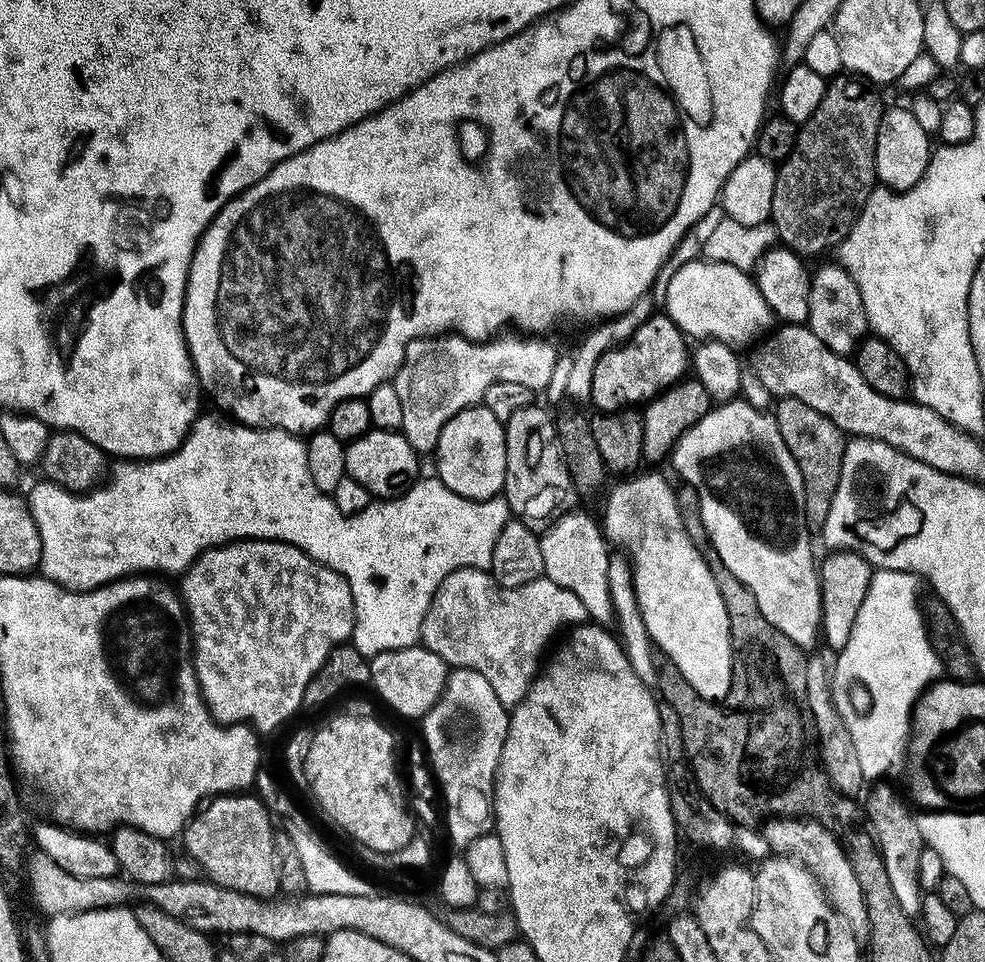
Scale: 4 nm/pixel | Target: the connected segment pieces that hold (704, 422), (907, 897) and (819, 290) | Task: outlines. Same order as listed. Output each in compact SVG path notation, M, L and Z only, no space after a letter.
M733 398L717 403L694 427L686 430L686 434L682 434L682 438L676 444L676 449L672 451L670 464L676 467L677 474L681 476L679 479L683 483L689 484L698 494L700 513L702 514L702 522L708 540L712 543L712 548L718 554L718 558L722 558L726 570L730 570L730 574L734 574L734 578L738 578L738 582L742 582L742 586L746 586L750 590L750 594L754 594L754 598L758 602L758 610L762 610L762 614L766 614L766 622L770 622L778 630L782 630L782 634L786 634L786 638L790 638L790 642L794 642L799 648L812 650L811 648L815 646L816 640L818 644L822 636L820 630L820 574L818 560L817 557L812 557L812 540L814 540L814 536L813 533L809 532L808 523L804 517L802 474L798 470L798 462L794 462L794 458L778 430L775 415L750 406L742 398Z
M876 782L871 785L872 793L866 804L866 820L870 831L880 845L880 853L886 862L886 874L890 877L890 887L905 915L916 918L920 915L922 889L918 878L918 862L922 862L922 850L926 847L920 829L918 816L912 813L912 808L900 797L900 792L888 782Z
M820 268L811 273L810 286L810 314L808 315L808 329L830 350L839 356L855 353L857 344L864 339L869 331L866 310L862 306L862 294L854 282L854 278L845 268Z

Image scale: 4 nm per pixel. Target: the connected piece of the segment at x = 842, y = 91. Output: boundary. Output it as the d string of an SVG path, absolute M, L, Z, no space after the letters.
M840 74L829 83L822 103L808 121L799 125L794 150L776 169L774 202L770 223L776 230L779 243L792 249L797 256L820 256L823 252L839 249L850 234L854 222L868 205L878 179L875 170L875 146L878 142L879 120L886 109L877 89L865 79L853 74Z

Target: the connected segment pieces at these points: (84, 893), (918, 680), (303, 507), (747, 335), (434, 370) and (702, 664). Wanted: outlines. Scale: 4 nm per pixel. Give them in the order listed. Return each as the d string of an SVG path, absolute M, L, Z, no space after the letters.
M39 850L31 853L26 864L28 872L28 888L32 891L32 900L45 912L45 917L69 916L71 912L89 912L103 908L122 908L129 902L127 879L119 875L106 878L82 878L62 870L52 859Z
M885 568L873 571L872 581L870 582L870 590L866 594L865 600L862 602L862 607L858 610L858 618L854 618L854 630L850 630L850 642L846 642L844 648L839 649L838 655L840 656L836 660L836 672L831 673L831 687L834 689L837 697L844 696L848 692L848 687L857 680L862 687L868 691L868 704L869 708L865 710L861 716L847 717L848 728L850 737L854 740L854 747L858 752L859 765L862 766L862 770L866 773L867 779L872 782L879 781L887 772L896 772L904 764L904 759L909 759L910 756L910 733L912 731L912 709L915 708L917 700L920 695L924 693L924 689L929 684L935 684L937 680L942 676L942 658L936 652L935 646L932 644L931 638L928 636L928 626L926 623L926 617L922 611L922 600L919 600L916 595L920 592L921 581L918 579L915 572L891 572Z
M201 414L197 416L188 437L169 456L158 456L155 460L117 463L120 465L117 468L115 465L111 469L106 482L93 488L91 492L77 494L69 492L66 488L59 488L57 484L51 482L39 482L40 484L34 485L32 493L27 493L26 499L34 514L34 522L38 522L38 534L42 538L42 558L40 559L39 571L44 579L52 580L60 587L70 589L71 592L89 592L95 588L101 588L103 584L110 584L113 580L122 580L137 574L168 574L164 572L183 574L203 552L211 548L221 548L222 545L230 544L234 540L286 542L298 546L310 558L314 558L319 564L324 564L330 570L342 574L348 580L354 598L356 614L350 643L361 654L371 658L383 652L415 648L420 644L422 618L426 618L426 610L430 610L430 602L434 598L438 586L442 586L444 579L450 574L454 574L454 570L459 568L491 569L494 542L498 542L498 534L502 534L502 526L506 526L510 519L508 503L504 499L471 500L470 498L462 498L462 494L454 494L454 490L450 490L450 486L446 486L438 478L431 478L432 480L420 478L408 487L408 491L403 492L401 496L393 496L391 500L377 499L370 506L366 506L366 510L362 510L358 515L347 516L342 514L342 510L338 510L338 506L333 502L329 493L318 490L318 486L314 486L314 478L310 478L310 466L306 466L306 443L297 433L284 432L280 428L258 428L251 424L242 424L231 418L225 418L220 414L215 415Z
M703 258L690 261L674 274L668 285L664 312L689 337L696 336L695 339L698 340L716 340L735 348L742 348L748 343L751 345L757 339L758 332L766 329L769 331L776 322L772 308L766 305L755 279L745 269Z
M441 334L438 336L423 336L411 340L406 346L406 354L402 366L394 377L398 390L398 398L402 401L402 426L400 432L410 442L410 446L418 454L435 453L436 443L440 437L442 426L454 414L463 408L471 408L483 401L486 390L494 386L494 382L518 382L533 390L544 388L552 380L556 372L556 348L548 338L529 338L524 334L501 334L483 342L468 340L465 336Z
M648 470L645 476L641 474L632 474L627 478L620 478L616 485L613 483L611 487L607 489L606 499L604 504L604 520L602 516L602 531L604 539L608 541L609 545L618 547L617 549L623 550L630 557L630 563L632 566L632 577L634 578L634 586L636 587L636 593L638 594L638 606L642 610L642 618L646 622L646 630L650 634L653 645L657 649L660 648L665 652L667 663L671 664L677 672L680 673L680 679L684 681L685 685L691 691L695 692L697 696L700 696L704 700L715 700L717 702L724 699L724 695L730 690L732 685L732 635L730 634L730 626L728 625L728 605L722 602L722 594L718 594L718 586L714 582L711 570L706 566L706 562L702 558L700 551L694 546L694 542L686 534L684 529L684 523L680 517L680 511L676 505L676 494L673 485L668 485L668 480L664 476L659 476L659 471Z

